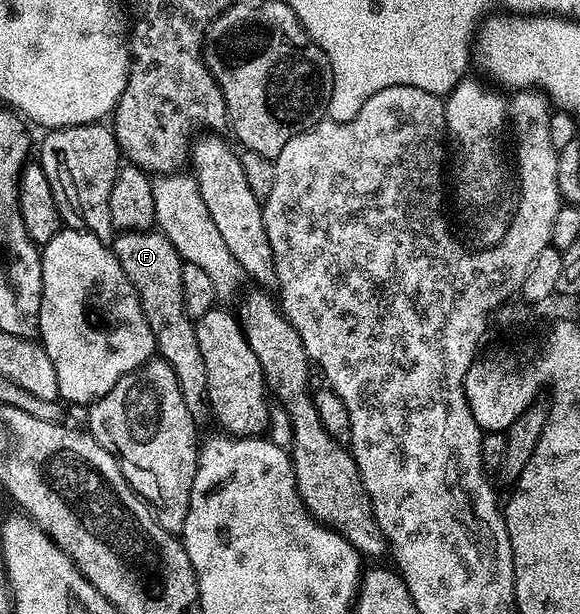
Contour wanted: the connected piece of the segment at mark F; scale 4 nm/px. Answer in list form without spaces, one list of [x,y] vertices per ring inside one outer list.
[[[132,229],[122,231],[115,236],[112,248],[118,268],[124,271],[124,275],[132,283],[134,294],[140,299],[142,317],[148,323],[152,334],[153,344],[156,346],[156,353],[163,361],[167,361],[176,371],[176,377],[180,383],[180,389],[184,395],[184,403],[192,415],[195,423],[210,421],[210,402],[206,400],[206,388],[208,387],[208,371],[204,371],[204,355],[200,355],[200,343],[196,339],[194,330],[195,322],[184,311],[183,287],[181,286],[180,271],[184,264],[182,257],[176,251],[176,247],[160,231],[147,231],[144,229]]]

